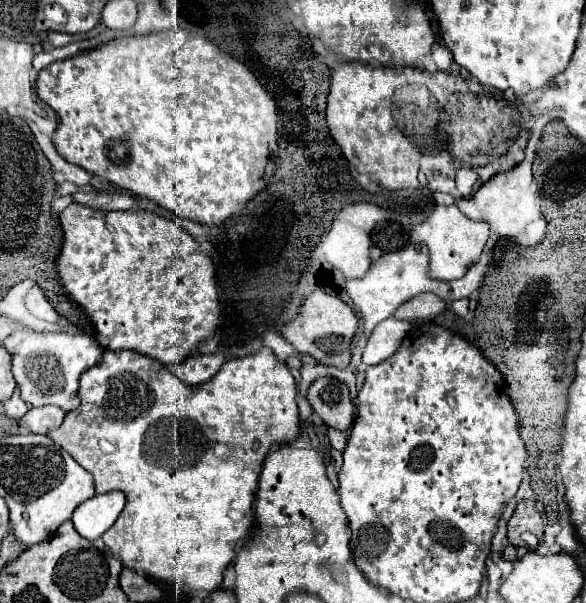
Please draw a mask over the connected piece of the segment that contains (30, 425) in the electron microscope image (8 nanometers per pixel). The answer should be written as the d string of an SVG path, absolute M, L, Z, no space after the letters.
M47 405L47 407L39 407L39 409L29 409L19 423L25 425L33 433L49 433L49 431L57 429L63 423L63 419L65 419L63 409Z

